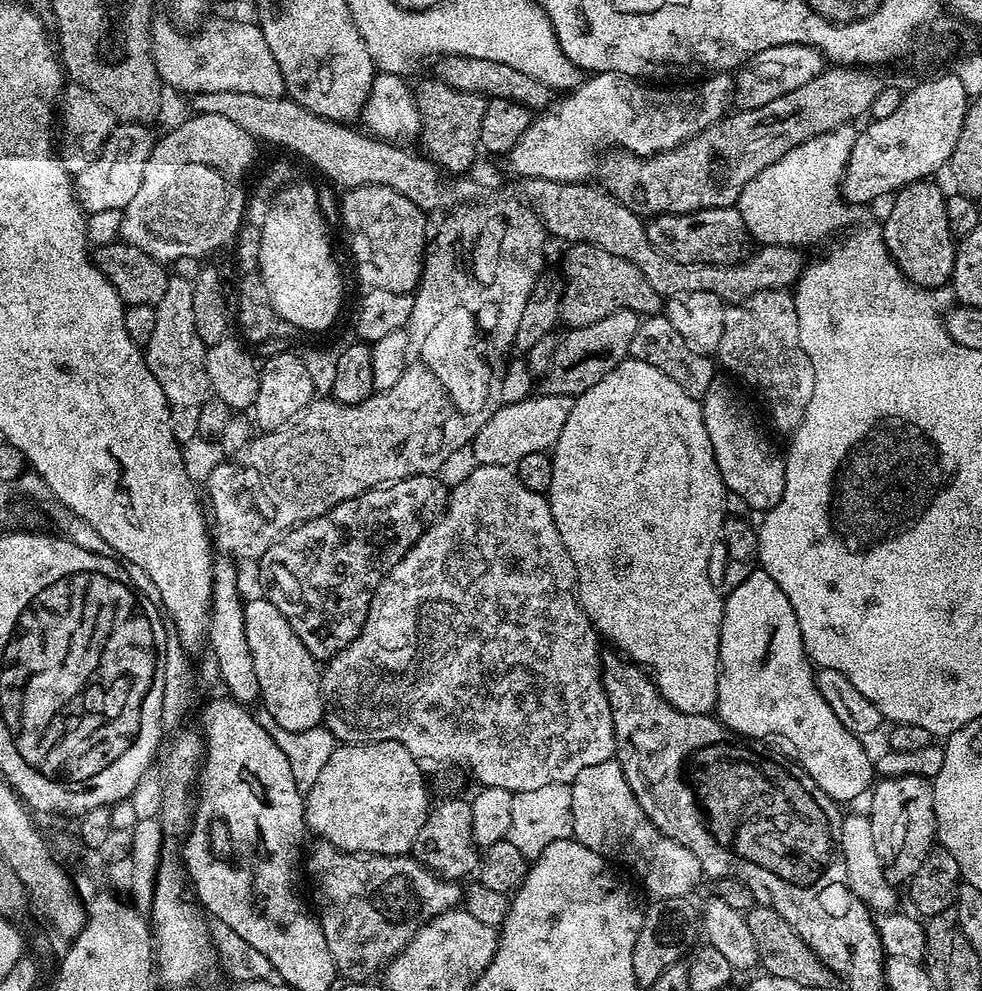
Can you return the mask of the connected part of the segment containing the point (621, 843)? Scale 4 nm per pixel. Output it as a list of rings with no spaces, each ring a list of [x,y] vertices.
[[[616,759],[586,766],[582,774],[572,779],[572,836],[582,846],[594,850],[603,860],[613,865],[629,868],[644,883],[649,897],[662,900],[684,898],[684,895],[702,879],[700,863],[686,846],[669,840],[650,822],[650,818],[638,806],[626,774]]]

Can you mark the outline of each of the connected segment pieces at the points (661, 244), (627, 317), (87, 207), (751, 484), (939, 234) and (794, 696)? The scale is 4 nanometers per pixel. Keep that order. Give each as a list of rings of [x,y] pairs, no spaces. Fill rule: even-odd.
[[[736,206],[654,216],[647,221],[646,227],[650,246],[683,264],[737,264],[750,252],[749,232]]]
[[[617,308],[608,316],[595,322],[584,322],[573,332],[559,337],[552,361],[545,376],[539,377],[539,391],[550,396],[580,396],[590,386],[602,382],[614,366],[629,359],[630,341],[638,334],[638,326],[642,322],[639,312],[631,312],[629,308]]]
[[[117,123],[112,129],[110,138],[100,149],[95,158],[80,173],[75,173],[74,184],[78,189],[80,207],[85,213],[102,210],[122,210],[138,194],[138,186],[142,186],[142,174],[146,170],[146,162],[152,157],[154,143],[153,129],[146,124]]]
[[[713,378],[704,391],[702,407],[706,434],[710,434],[710,446],[722,474],[722,482],[729,493],[745,500],[752,508],[767,510],[780,500],[784,489],[784,456],[772,449],[764,437],[756,416],[747,408],[743,395],[732,397],[727,379]]]
[[[931,179],[908,184],[895,193],[892,209],[884,220],[882,231],[886,250],[892,261],[911,284],[919,288],[943,288],[952,279],[957,241],[946,218],[946,192]]]
[[[759,566],[742,586],[731,589],[727,595],[723,597],[724,617],[720,627],[716,719],[753,742],[767,736],[784,740],[792,751],[791,759],[818,782],[830,799],[843,802],[858,799],[864,791],[865,795],[874,784],[865,741],[846,730],[834,710],[826,706],[826,698],[822,698],[816,685],[813,665],[804,653],[790,598]]]

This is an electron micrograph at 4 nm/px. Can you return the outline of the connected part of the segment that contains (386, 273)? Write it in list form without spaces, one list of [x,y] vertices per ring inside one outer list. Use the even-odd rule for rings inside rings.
[[[362,185],[361,188],[349,188],[343,193],[344,205],[341,206],[340,212],[344,215],[344,228],[348,231],[348,240],[352,243],[352,256],[356,259],[356,276],[364,283],[365,289],[377,288],[378,290],[394,290],[395,292],[415,293],[416,285],[420,282],[420,273],[424,270],[424,257],[426,255],[426,240],[424,244],[424,231],[427,230],[428,224],[424,221],[426,212],[418,205],[406,198],[402,193],[395,192],[392,188],[382,185]]]

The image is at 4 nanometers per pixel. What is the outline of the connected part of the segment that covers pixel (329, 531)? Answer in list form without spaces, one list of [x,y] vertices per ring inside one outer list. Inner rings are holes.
[[[432,474],[408,476],[404,480],[394,480],[391,484],[385,484],[378,488],[370,488],[366,492],[359,492],[357,496],[350,498],[346,502],[338,502],[338,506],[334,506],[326,514],[322,514],[305,524],[300,524],[296,528],[289,528],[260,557],[258,567],[264,571],[266,579],[272,580],[273,588],[272,593],[270,593],[272,603],[278,606],[278,610],[286,618],[286,622],[290,622],[290,630],[294,630],[294,634],[298,634],[302,646],[306,646],[306,650],[310,650],[310,654],[317,662],[331,660],[336,653],[343,650],[359,634],[366,622],[366,614],[372,601],[372,592],[380,584],[380,579],[412,549],[414,542],[418,542],[418,538],[436,521],[436,517],[443,514],[444,507],[448,504],[449,489],[447,487],[444,488],[443,482],[435,480],[436,478]]]

